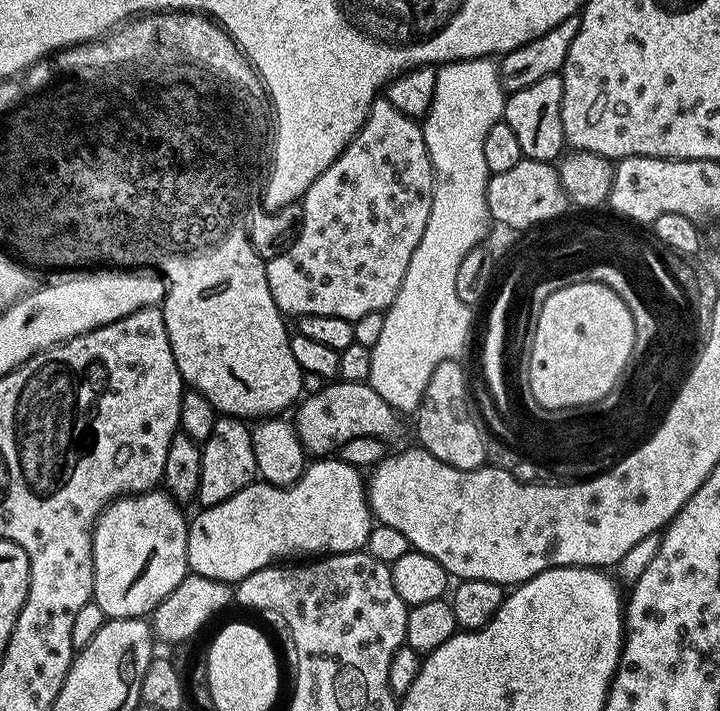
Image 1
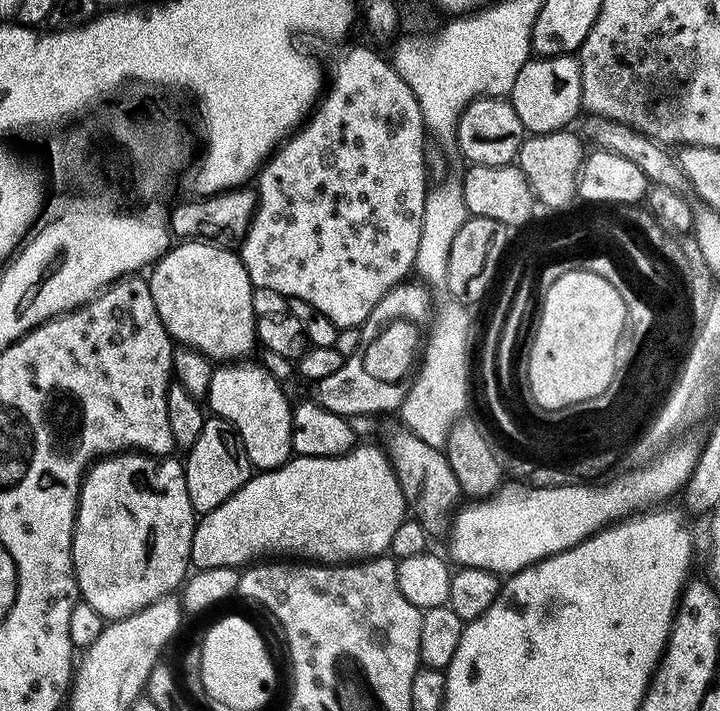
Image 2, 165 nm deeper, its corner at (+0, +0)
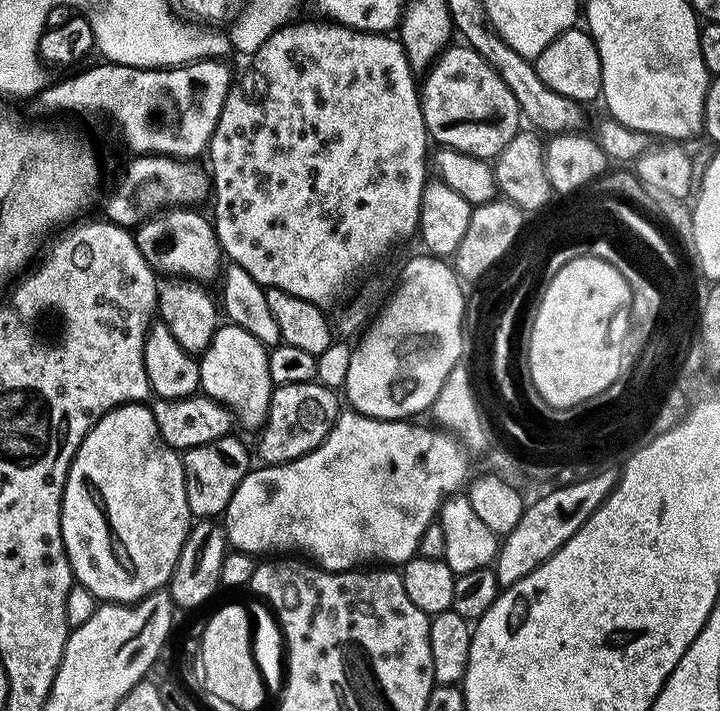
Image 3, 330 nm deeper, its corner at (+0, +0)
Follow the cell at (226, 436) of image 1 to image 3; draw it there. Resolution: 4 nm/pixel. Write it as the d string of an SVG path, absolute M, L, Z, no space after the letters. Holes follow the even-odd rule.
M229 434L220 440L215 440L209 444L202 446L194 446L187 449L183 453L184 461L184 481L186 482L186 502L190 506L193 517L196 518L220 518L228 508L230 498L234 498L234 490L238 490L238 486L242 482L242 478L246 478L250 471L250 463L248 464L248 452L250 456L250 448L243 444L240 440L235 440L235 435Z

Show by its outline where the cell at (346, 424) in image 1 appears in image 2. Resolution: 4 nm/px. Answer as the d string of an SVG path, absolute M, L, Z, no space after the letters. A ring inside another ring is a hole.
M393 422L385 430L382 447L392 461L392 469L396 471L407 511L420 521L429 537L443 537L449 531L454 509L462 500L462 489L458 478L454 478L454 470L450 470L447 455L441 449L422 442L418 434L399 422Z

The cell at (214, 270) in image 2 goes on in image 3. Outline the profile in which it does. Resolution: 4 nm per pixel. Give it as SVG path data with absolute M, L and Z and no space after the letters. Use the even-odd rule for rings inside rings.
M168 206L165 212L143 221L135 229L138 250L146 258L148 265L157 273L168 278L187 278L197 282L215 281L222 272L222 253L216 241L216 230L211 219L208 220L192 206Z

